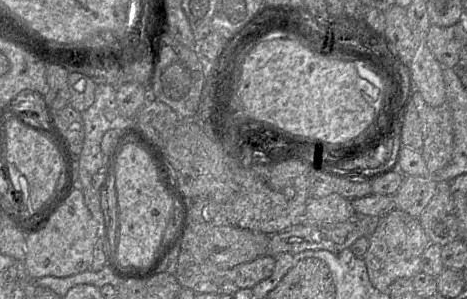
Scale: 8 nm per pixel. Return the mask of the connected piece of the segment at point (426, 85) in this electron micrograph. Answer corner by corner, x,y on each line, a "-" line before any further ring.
426,38
417,41
414,56
409,64
409,68
415,90
420,92
428,104
431,106
440,106
446,102
446,87
443,79
443,67
429,49

